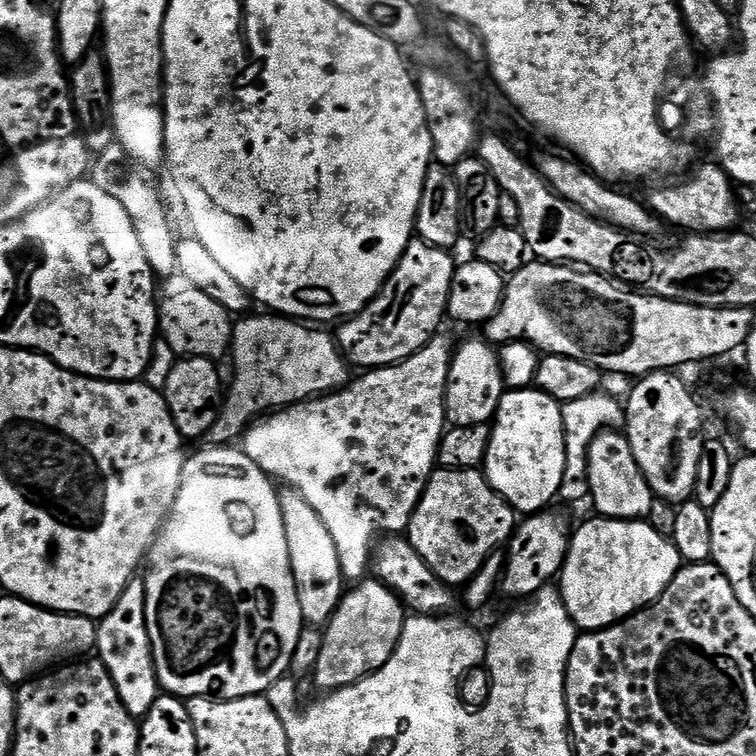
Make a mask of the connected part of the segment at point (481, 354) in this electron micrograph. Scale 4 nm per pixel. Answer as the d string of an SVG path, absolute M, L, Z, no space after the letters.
M487 339L468 340L464 345L455 349L452 365L448 371L448 386L444 390L444 415L449 425L457 428L488 424L496 417L499 402L502 401L506 389L504 375L500 369L500 358L497 349Z

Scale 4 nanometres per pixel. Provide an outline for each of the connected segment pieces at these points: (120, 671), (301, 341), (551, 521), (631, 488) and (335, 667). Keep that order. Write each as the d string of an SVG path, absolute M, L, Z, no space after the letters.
M143 579L130 581L126 590L122 590L122 598L114 602L114 610L97 623L95 651L106 670L110 670L122 704L132 716L143 718L162 694L150 646L150 630L146 630L146 586Z
M272 314L240 318L235 321L232 329L232 368L237 376L232 380L232 388L227 389L226 399L220 409L220 417L208 431L207 439L216 446L232 446L243 437L244 429L261 414L277 408L286 408L289 404L298 404L313 396L323 396L334 392L349 383L349 365L340 352L340 345L336 343L327 331L319 327L309 327L307 323L297 322L291 318L277 318Z
M543 510L529 515L517 523L511 540L506 545L507 560L502 577L502 592L508 596L531 598L541 588L549 587L564 570L564 559L568 557L570 527L552 510Z
M620 430L599 432L588 448L588 473L590 474L590 504L597 508L601 517L609 520L644 520L650 514L653 502L652 491L634 458L634 450L630 450L627 435Z
M366 578L351 587L323 629L321 657L312 675L319 691L354 685L381 669L397 648L407 617L402 599L379 580Z

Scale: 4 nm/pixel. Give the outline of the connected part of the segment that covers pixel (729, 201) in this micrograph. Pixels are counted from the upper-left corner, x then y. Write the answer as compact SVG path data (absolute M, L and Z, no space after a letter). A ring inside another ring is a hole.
M719 163L700 164L681 184L664 184L646 196L646 203L665 225L685 228L688 234L727 234L742 217L738 192L728 171Z

